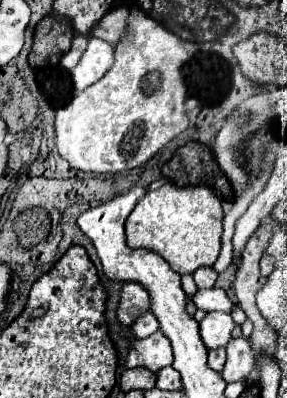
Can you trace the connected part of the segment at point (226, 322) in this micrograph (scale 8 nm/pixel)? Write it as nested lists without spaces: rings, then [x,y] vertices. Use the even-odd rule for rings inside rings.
[[[207,312],[207,316],[199,322],[199,328],[205,346],[219,348],[219,346],[227,346],[227,342],[231,340],[235,322],[227,312]]]

